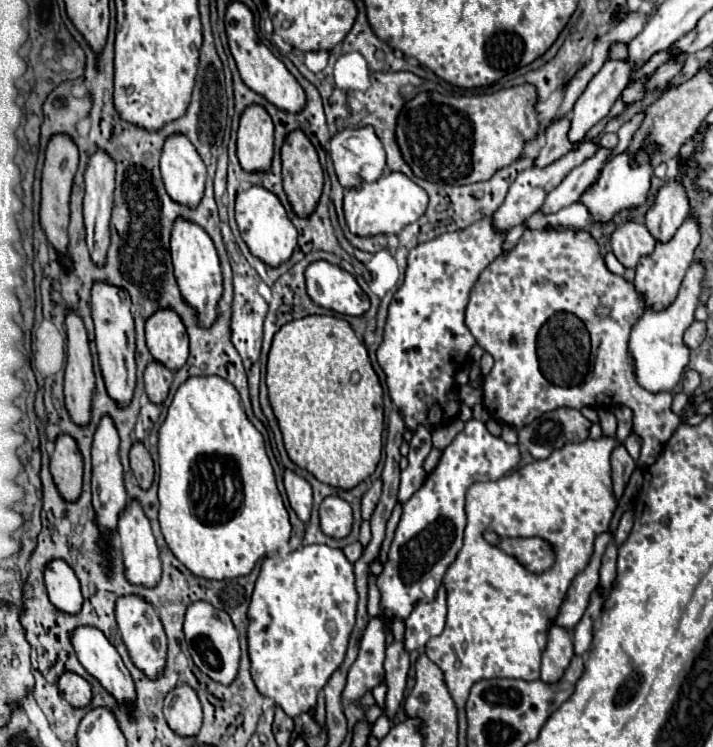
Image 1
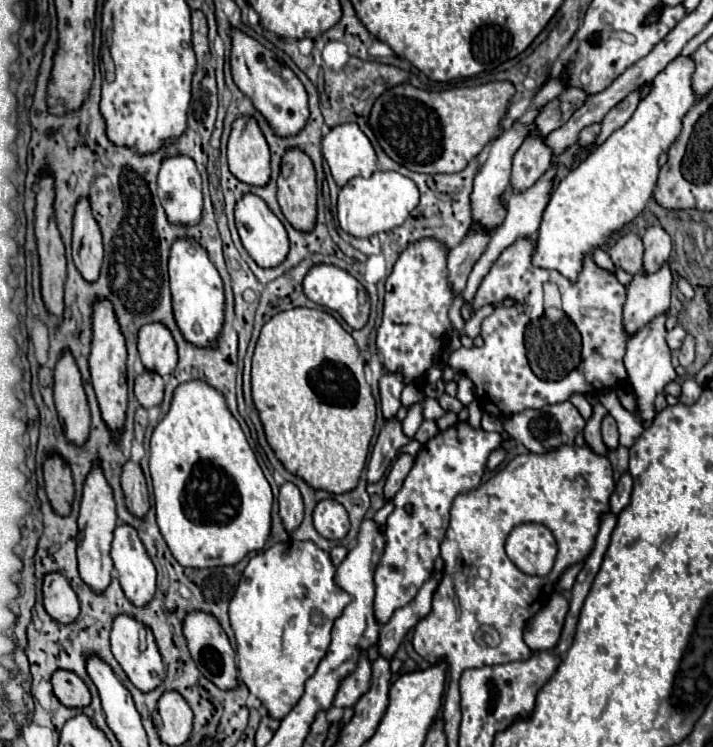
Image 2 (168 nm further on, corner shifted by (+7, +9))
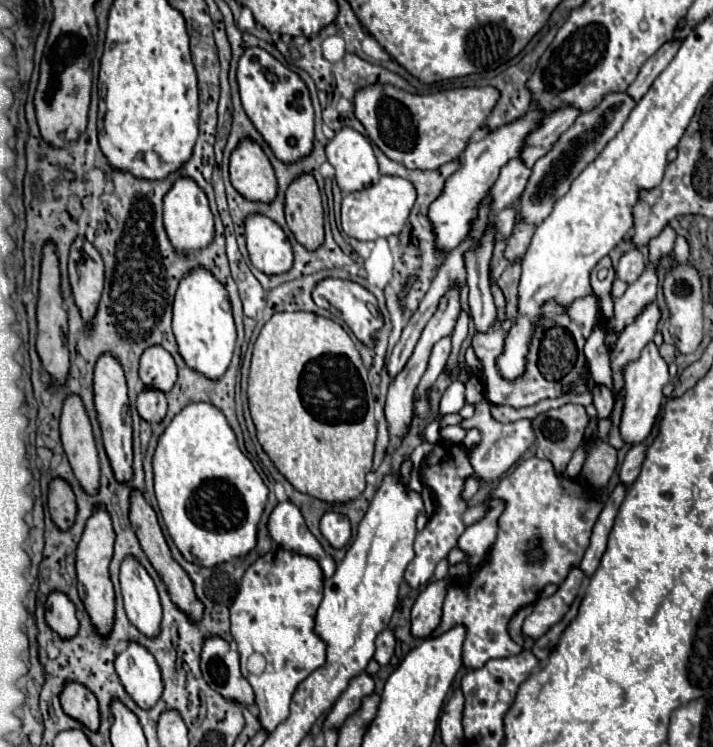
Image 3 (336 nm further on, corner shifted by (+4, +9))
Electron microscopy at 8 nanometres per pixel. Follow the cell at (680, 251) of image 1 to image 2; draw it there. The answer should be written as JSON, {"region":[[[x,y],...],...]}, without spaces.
{"region":[[[663,266],[655,274],[635,274],[633,282],[627,286],[627,302],[623,308],[623,328],[627,338],[637,334],[649,320],[661,316],[669,310],[673,274]]]}

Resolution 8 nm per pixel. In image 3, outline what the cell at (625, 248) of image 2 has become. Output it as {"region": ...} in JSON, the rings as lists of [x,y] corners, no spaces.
{"region":[[[630,248],[626,254],[622,254],[618,266],[616,266],[616,274],[620,280],[632,284],[634,280],[638,280],[640,272],[644,272],[644,256],[638,248]]]}

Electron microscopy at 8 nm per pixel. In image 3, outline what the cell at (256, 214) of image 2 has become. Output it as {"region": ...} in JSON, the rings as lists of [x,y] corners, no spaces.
{"region":[[[252,214],[244,222],[250,262],[264,274],[282,274],[292,266],[292,246],[284,230],[264,214]]]}

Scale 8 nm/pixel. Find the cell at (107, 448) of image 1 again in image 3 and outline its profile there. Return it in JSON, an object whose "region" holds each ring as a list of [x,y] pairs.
{"region":[[[98,504],[94,514],[88,518],[82,540],[78,544],[76,552],[76,572],[78,572],[78,594],[92,618],[92,624],[96,624],[98,632],[108,632],[112,628],[112,616],[114,616],[114,588],[110,580],[110,560],[114,554],[114,540],[116,532],[112,526],[112,518],[104,504]]]}

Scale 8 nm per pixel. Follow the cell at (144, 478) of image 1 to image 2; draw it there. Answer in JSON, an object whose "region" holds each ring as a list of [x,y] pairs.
{"region":[[[127,462],[123,466],[123,476],[121,476],[121,488],[125,496],[125,506],[127,510],[137,516],[145,518],[149,512],[149,494],[147,494],[147,484],[145,476],[135,462]]]}

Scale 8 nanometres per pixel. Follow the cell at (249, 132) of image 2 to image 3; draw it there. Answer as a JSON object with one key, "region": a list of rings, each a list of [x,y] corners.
{"region":[[[244,138],[230,156],[230,180],[248,200],[272,202],[278,192],[274,168],[268,156],[262,146],[250,138]]]}

